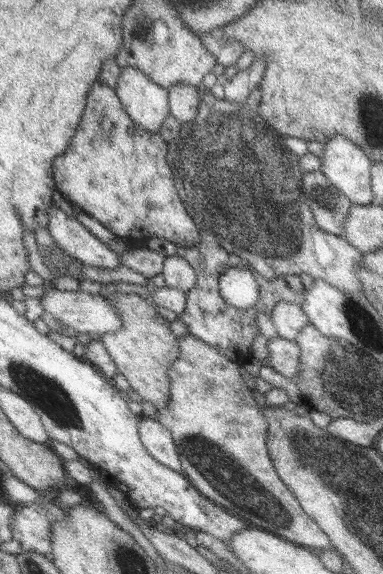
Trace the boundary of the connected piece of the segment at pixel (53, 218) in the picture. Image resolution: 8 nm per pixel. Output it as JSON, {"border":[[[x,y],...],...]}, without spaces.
{"border":[[[50,204],[48,208],[48,224],[46,229],[54,246],[64,252],[64,255],[75,259],[83,266],[96,266],[114,270],[120,266],[120,256],[106,248],[103,242],[96,239],[85,227],[68,217],[58,206]]]}

